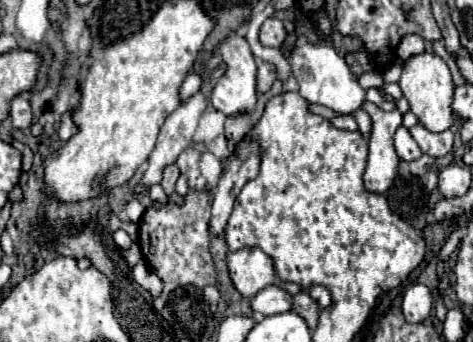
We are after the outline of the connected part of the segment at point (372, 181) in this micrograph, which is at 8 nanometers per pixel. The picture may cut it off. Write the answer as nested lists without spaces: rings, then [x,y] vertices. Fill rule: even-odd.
[[[366,102],[364,108],[372,118],[372,136],[370,136],[370,154],[364,172],[364,186],[370,192],[384,194],[398,176],[400,158],[394,150],[394,132],[402,126],[402,114],[398,110],[384,112],[376,104]]]

